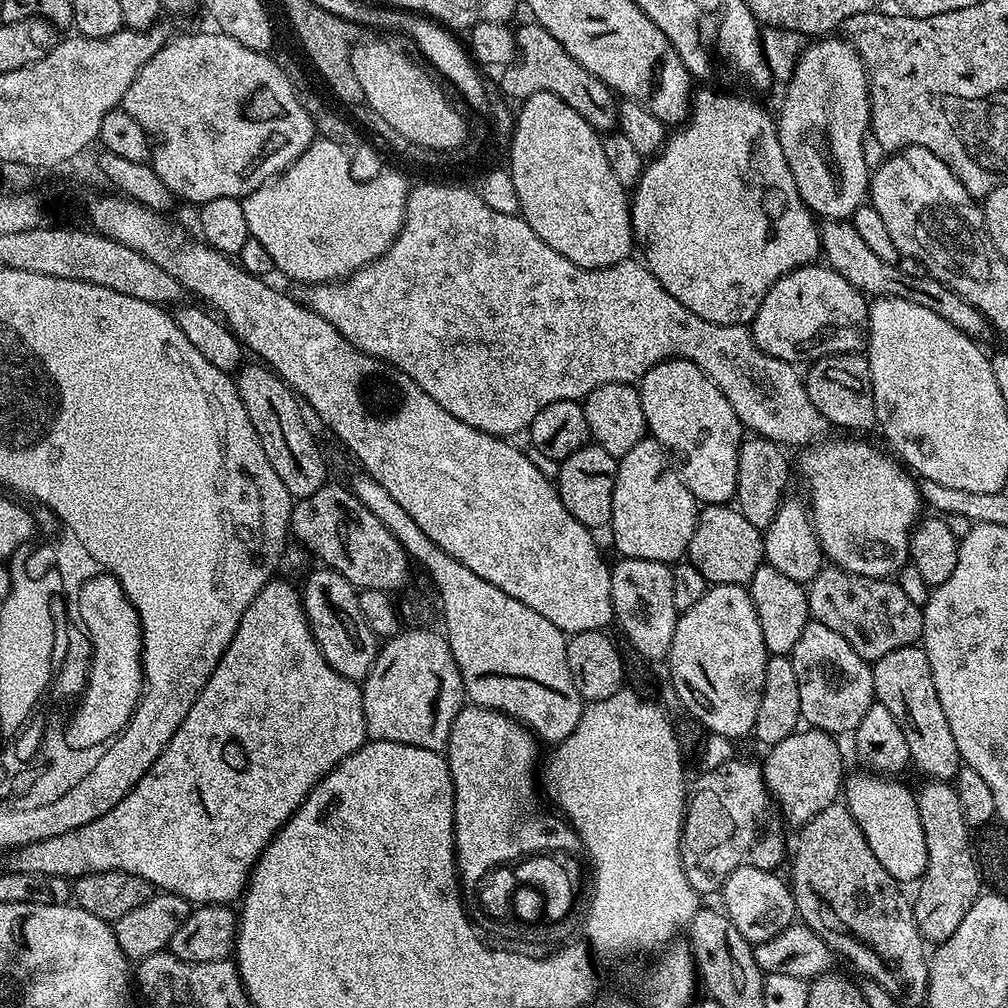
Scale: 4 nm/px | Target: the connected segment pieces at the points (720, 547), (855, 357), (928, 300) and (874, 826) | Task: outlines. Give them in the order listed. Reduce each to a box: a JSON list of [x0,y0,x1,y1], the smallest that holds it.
[[686,504,765,585],[804,352,877,434],[819,218,986,338],[842,774,928,886]]

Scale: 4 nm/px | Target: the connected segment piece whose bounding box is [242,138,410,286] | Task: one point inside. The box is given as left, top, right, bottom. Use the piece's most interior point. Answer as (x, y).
(309, 236)

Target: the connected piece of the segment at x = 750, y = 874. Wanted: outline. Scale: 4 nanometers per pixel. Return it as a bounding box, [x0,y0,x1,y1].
[720,867,796,943]

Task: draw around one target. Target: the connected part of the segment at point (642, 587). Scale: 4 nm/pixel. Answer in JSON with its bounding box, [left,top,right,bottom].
[612,559,678,662]

